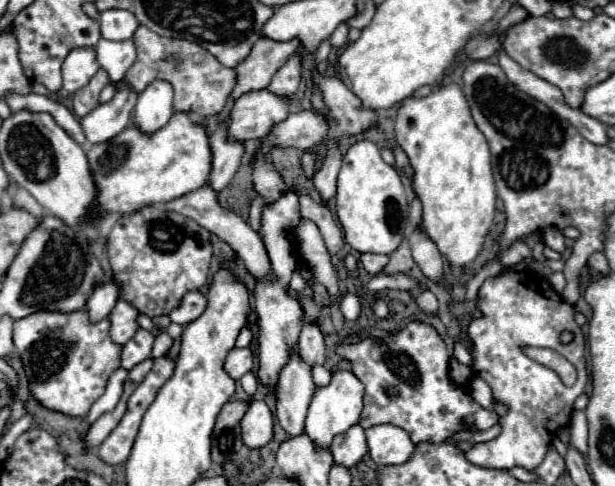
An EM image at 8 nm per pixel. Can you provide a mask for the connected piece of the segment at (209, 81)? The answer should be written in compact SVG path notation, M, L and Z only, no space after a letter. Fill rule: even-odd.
M143 25L137 29L133 43L137 47L137 59L125 73L123 83L141 93L145 87L157 79L171 83L175 97L173 97L173 111L175 113L189 113L193 117L211 117L221 113L227 103L227 97L235 85L235 71L221 65L207 49L201 45L191 43L187 39L171 39L145 29Z

